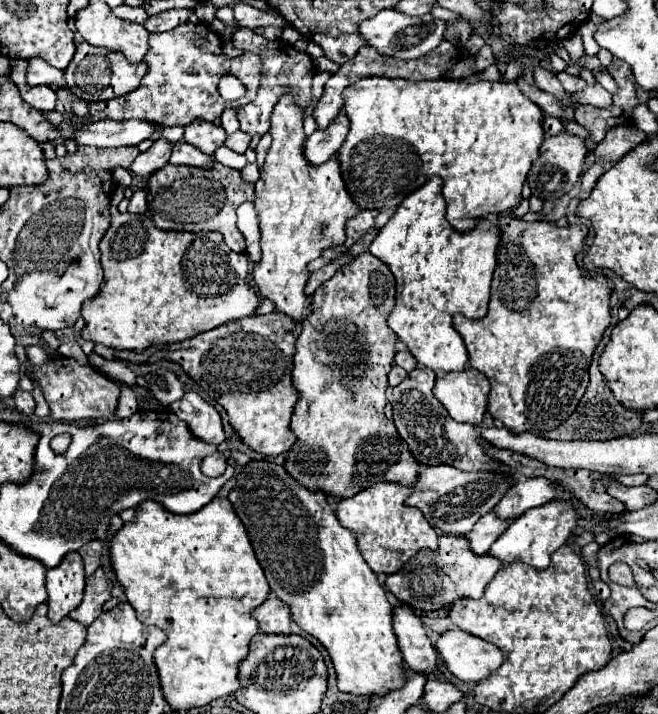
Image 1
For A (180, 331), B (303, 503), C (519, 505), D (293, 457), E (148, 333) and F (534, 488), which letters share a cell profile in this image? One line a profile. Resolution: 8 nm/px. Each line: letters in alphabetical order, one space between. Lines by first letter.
A E
B
C F
D

